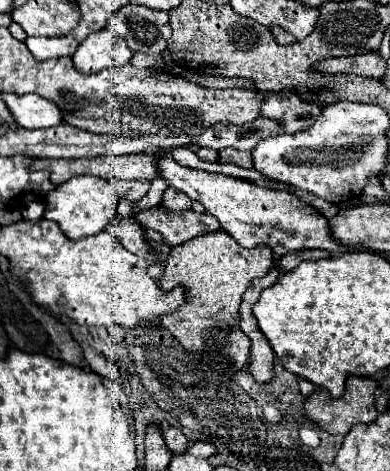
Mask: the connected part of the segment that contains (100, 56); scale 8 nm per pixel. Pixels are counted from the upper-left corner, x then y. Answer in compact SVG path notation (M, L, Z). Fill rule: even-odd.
M103 28L99 32L89 34L77 52L73 54L73 64L83 74L99 72L109 66L123 66L131 62L133 52L129 52L125 40L117 36L117 32Z

